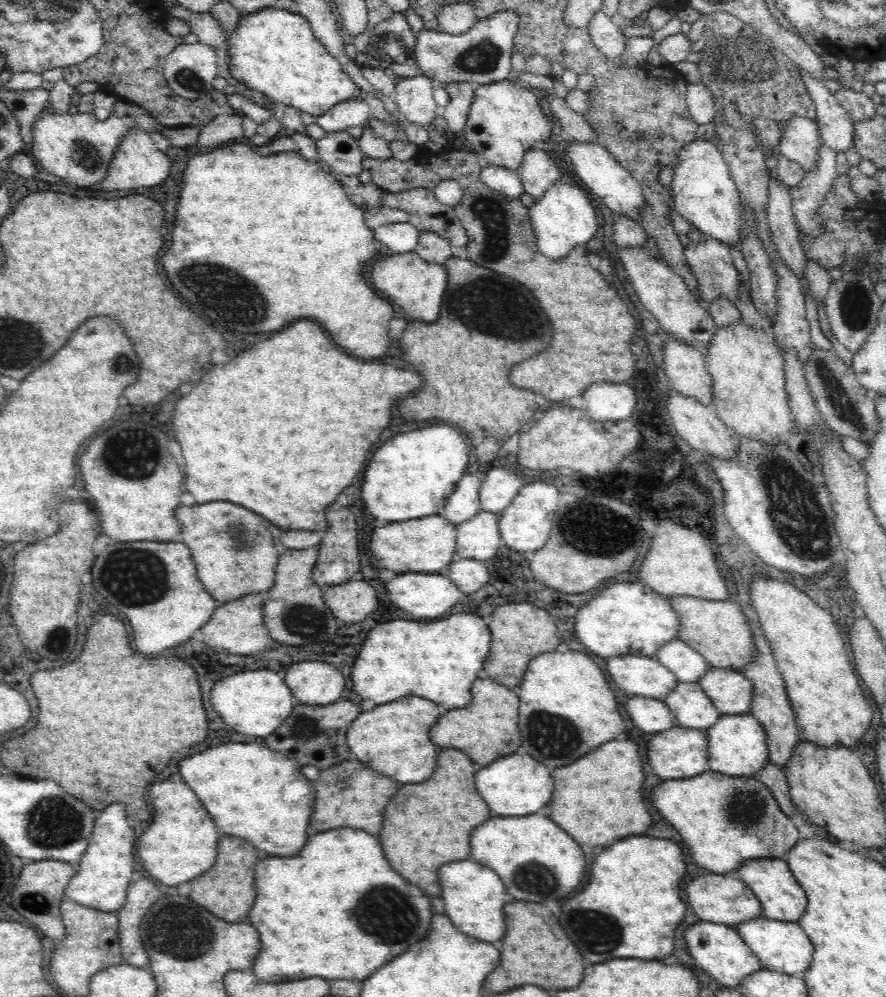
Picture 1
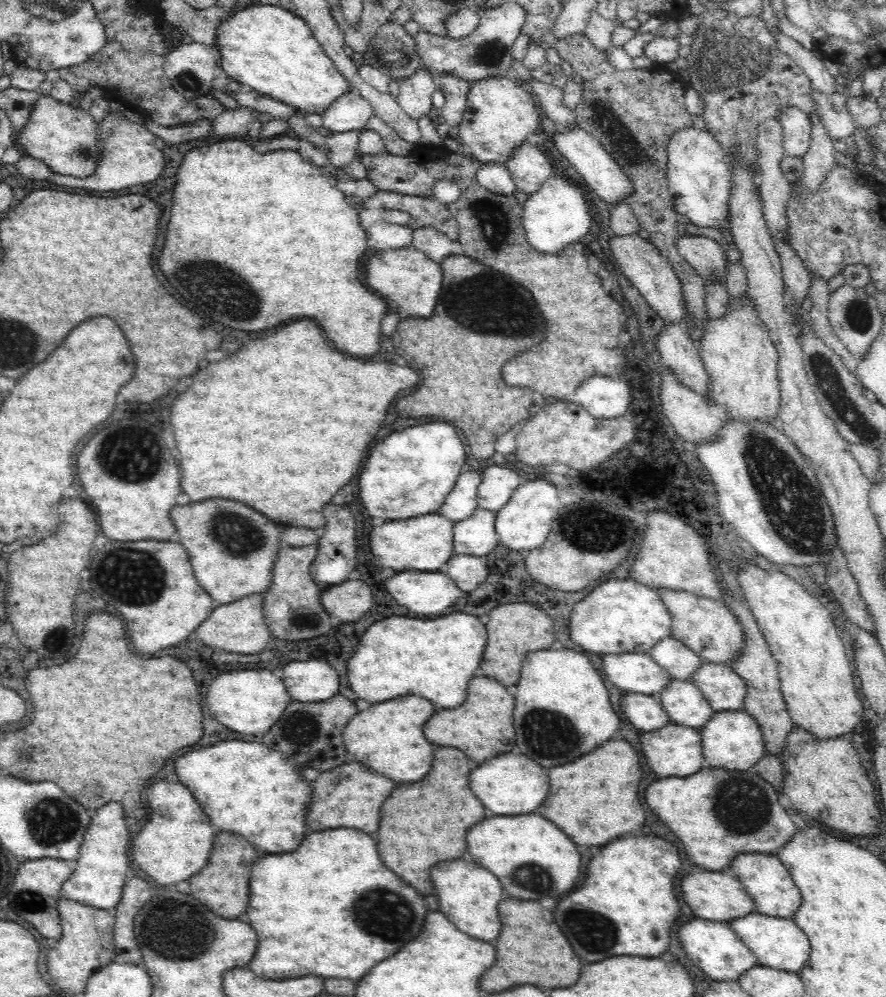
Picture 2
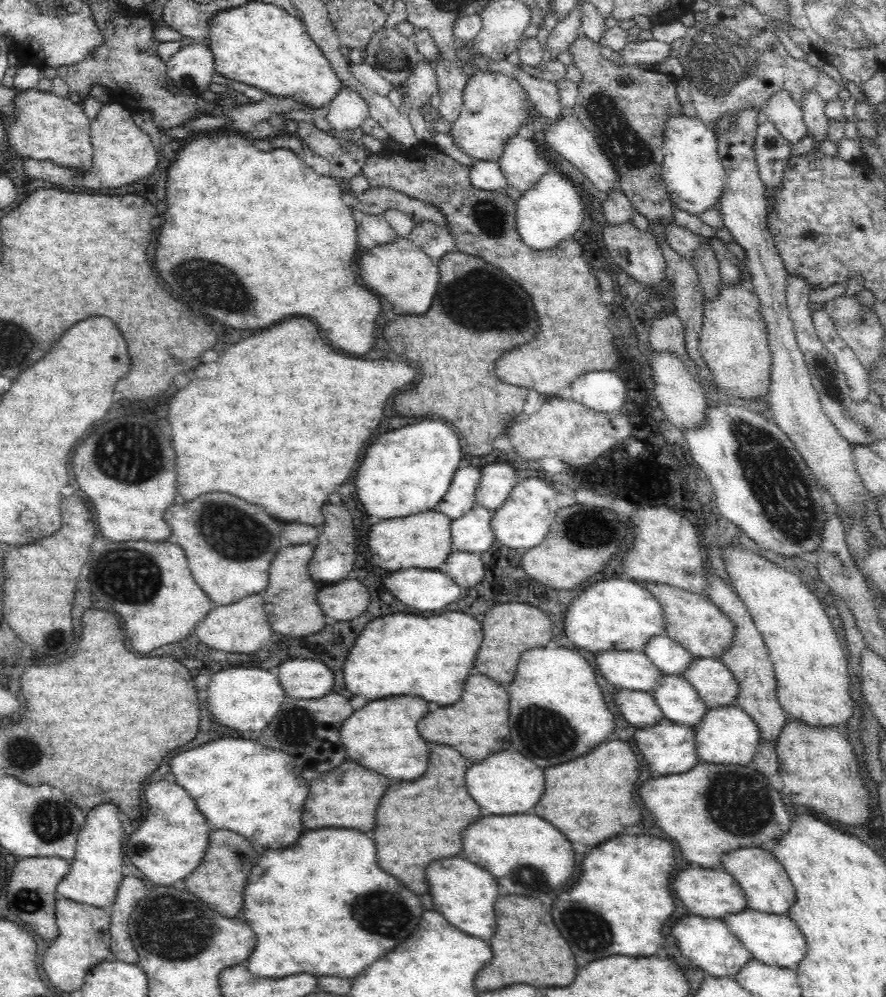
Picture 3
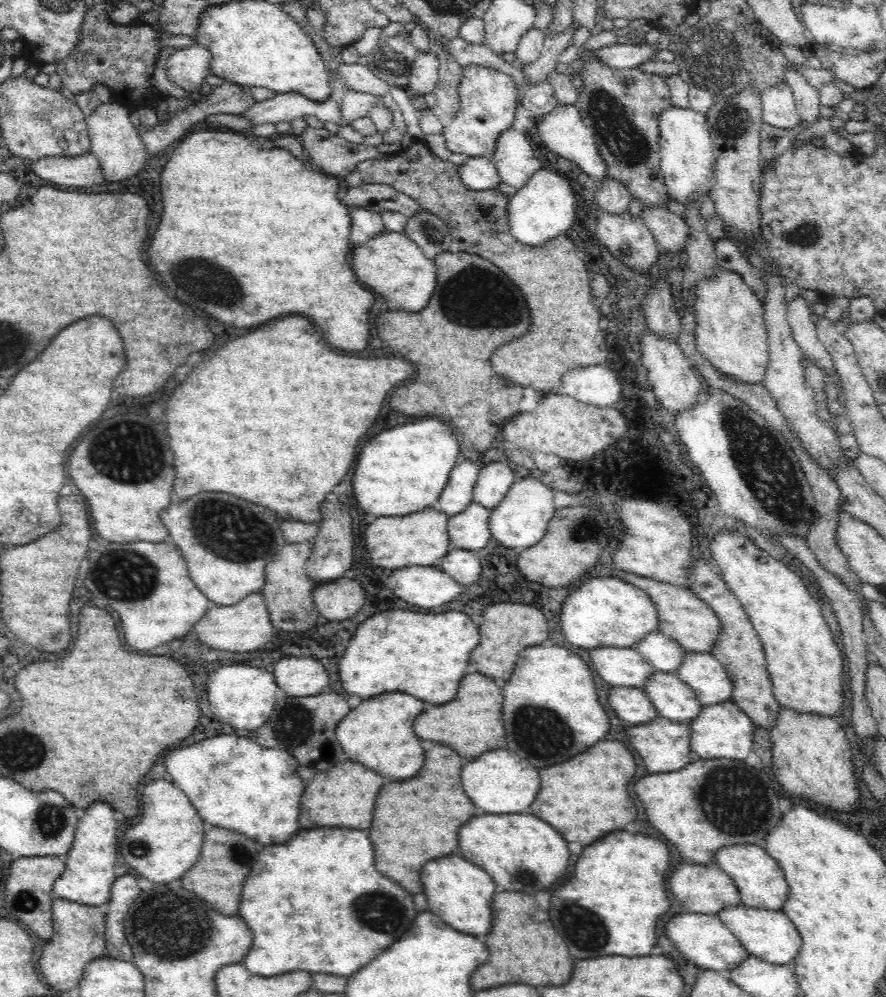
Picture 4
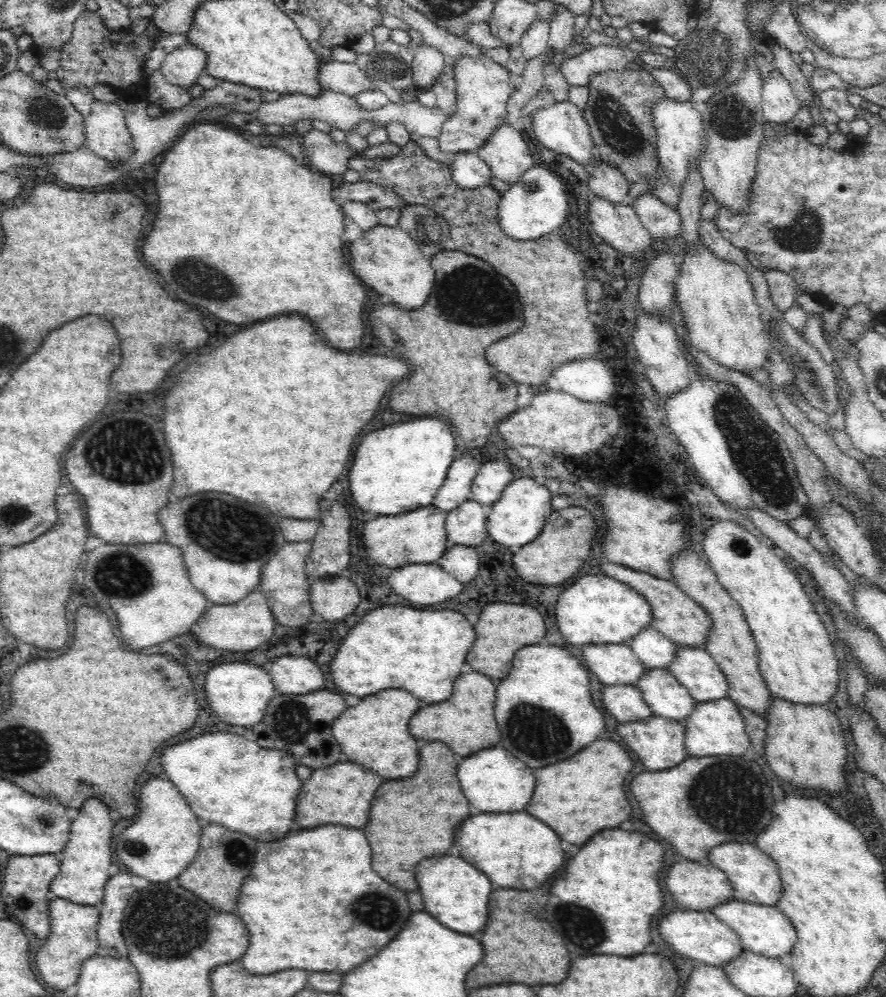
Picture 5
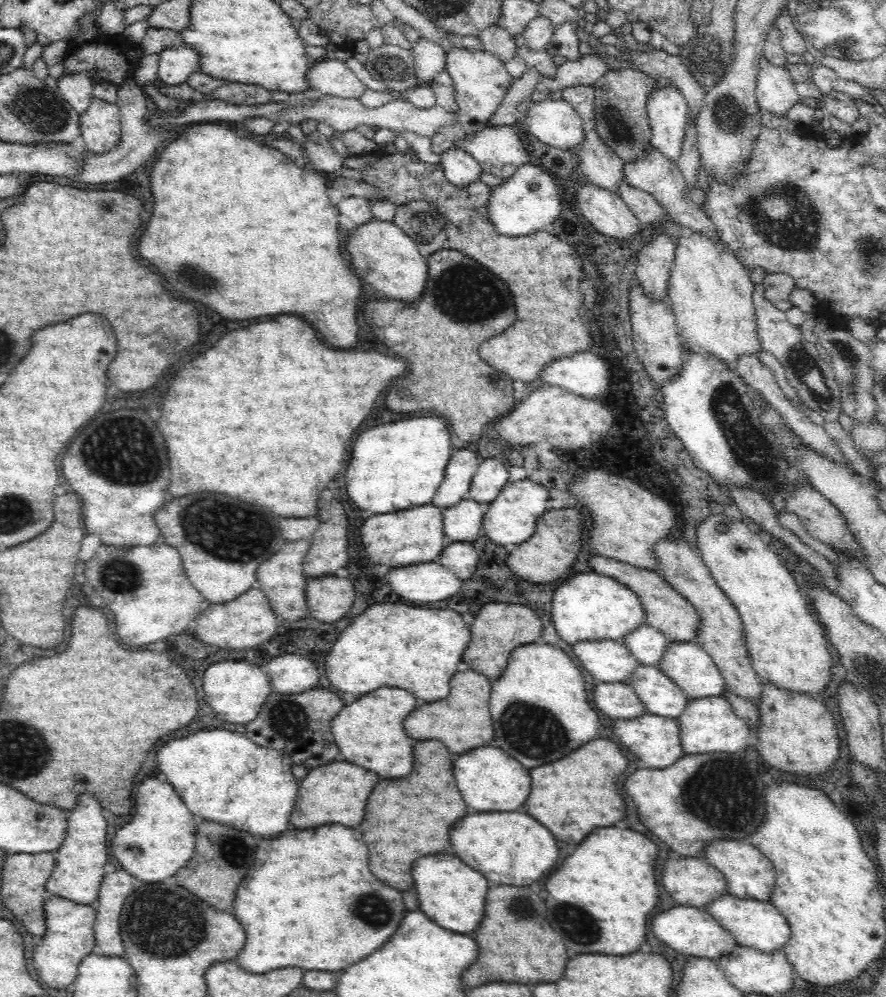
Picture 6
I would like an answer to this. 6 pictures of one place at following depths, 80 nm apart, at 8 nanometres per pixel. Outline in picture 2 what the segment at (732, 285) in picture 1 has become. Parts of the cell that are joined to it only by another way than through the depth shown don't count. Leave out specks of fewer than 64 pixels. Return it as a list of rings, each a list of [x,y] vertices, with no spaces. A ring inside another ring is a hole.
[[[685,232],[678,234],[674,247],[703,280],[709,278],[710,274],[718,278],[718,281],[724,280],[726,248],[721,247],[718,242],[702,235]]]

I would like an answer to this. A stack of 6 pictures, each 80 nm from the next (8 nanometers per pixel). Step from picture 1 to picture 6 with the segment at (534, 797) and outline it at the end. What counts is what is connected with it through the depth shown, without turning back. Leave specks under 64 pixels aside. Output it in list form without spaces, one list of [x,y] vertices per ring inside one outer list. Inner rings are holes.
[[[484,746],[478,750],[470,750],[470,754],[462,754],[454,762],[454,778],[458,782],[458,790],[464,802],[476,812],[510,812],[516,810],[530,792],[530,776],[524,766],[502,752],[500,748]]]

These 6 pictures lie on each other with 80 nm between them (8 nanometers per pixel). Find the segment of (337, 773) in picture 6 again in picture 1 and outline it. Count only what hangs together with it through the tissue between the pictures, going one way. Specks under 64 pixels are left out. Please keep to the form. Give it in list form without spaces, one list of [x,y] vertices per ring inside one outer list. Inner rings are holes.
[[[340,762],[328,770],[320,772],[316,780],[316,802],[310,816],[310,828],[316,832],[326,832],[330,828],[362,828],[368,834],[378,834],[382,830],[382,810],[396,792],[396,782],[362,766],[360,762]]]

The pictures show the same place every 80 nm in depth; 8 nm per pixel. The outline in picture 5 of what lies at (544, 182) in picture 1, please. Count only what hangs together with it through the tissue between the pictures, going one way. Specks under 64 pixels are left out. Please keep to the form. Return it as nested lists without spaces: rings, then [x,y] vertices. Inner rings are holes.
[[[498,125],[489,140],[474,152],[488,166],[491,176],[508,184],[514,184],[526,170],[534,166],[528,144],[512,125]]]

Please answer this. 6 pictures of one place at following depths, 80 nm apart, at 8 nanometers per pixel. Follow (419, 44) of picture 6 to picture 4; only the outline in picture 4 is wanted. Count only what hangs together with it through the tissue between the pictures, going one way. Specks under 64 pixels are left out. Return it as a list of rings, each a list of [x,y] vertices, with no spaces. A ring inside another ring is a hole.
[[[431,50],[429,52],[418,51],[411,65],[411,75],[407,91],[414,96],[432,93],[434,86],[438,84],[439,58]]]

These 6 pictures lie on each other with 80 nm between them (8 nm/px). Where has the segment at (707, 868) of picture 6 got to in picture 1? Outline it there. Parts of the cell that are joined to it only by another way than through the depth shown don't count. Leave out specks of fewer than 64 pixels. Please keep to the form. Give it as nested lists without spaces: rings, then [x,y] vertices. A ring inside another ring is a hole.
[[[704,874],[704,878],[700,876],[696,882],[688,886],[688,900],[700,920],[714,924],[732,926],[732,924],[750,921],[761,915],[760,901],[749,890],[746,883],[735,875],[732,875],[732,878],[720,876],[720,874]]]

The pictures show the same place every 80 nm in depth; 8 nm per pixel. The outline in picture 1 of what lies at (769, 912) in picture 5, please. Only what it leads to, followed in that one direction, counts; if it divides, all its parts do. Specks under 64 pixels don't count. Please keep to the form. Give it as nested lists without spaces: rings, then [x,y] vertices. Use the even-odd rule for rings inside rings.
[[[762,915],[734,926],[746,946],[758,957],[761,968],[789,976],[801,976],[809,969],[813,942],[797,922],[775,921]]]

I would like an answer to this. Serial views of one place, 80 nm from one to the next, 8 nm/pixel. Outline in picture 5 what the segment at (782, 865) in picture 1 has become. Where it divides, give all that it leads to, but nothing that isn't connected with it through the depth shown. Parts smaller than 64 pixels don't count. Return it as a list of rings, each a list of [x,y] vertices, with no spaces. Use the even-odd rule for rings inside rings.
[[[728,842],[728,844],[713,846],[706,861],[726,873],[734,899],[752,902],[755,905],[776,906],[783,892],[777,862],[763,854],[755,844]]]

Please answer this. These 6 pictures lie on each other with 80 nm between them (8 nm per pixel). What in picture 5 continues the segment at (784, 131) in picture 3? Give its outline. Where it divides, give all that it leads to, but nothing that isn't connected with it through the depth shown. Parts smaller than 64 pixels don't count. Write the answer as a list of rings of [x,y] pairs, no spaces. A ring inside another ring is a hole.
[[[772,72],[761,86],[762,112],[771,124],[785,124],[801,106],[792,86],[779,72]]]

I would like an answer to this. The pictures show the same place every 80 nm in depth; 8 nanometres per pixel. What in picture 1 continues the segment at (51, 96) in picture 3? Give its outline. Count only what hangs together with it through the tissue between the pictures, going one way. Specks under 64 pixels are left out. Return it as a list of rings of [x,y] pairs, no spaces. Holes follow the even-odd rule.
[[[117,100],[113,106],[114,114],[105,121],[94,118],[94,113],[57,112],[50,102],[44,104],[36,120],[32,122],[32,145],[26,150],[41,169],[53,174],[67,184],[90,187],[104,180],[109,161],[118,142],[130,129],[140,129],[156,136],[161,134],[167,142],[178,150],[197,141],[201,127],[167,127],[150,116],[142,107],[124,100]]]

